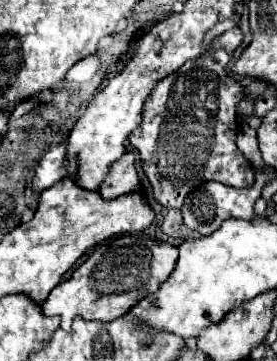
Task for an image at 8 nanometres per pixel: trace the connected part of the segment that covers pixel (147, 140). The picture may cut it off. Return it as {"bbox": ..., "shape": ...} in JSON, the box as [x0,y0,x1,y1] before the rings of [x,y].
{"bbox":[129,27,255,203],"shape":[[[239,27],[223,33],[211,43],[207,53],[199,55],[193,61],[187,61],[179,71],[171,73],[155,85],[151,97],[143,105],[143,121],[137,129],[129,133],[129,141],[139,149],[143,171],[153,185],[153,195],[157,201],[165,203],[165,197],[183,197],[183,191],[191,191],[203,181],[221,181],[229,187],[243,189],[249,183],[255,183],[255,173],[243,153],[237,149],[237,105],[245,97],[245,89],[227,73],[233,51],[241,45],[243,33]]]}

